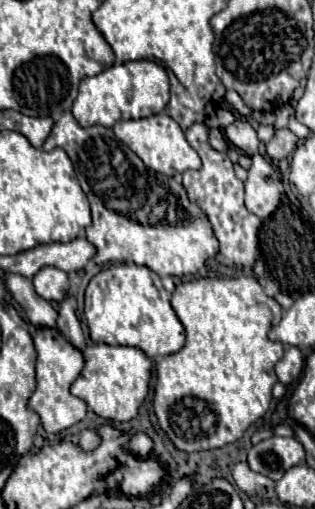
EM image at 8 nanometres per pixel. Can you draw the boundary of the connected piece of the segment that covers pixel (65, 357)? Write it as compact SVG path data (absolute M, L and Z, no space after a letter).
M40 328L34 336L38 360L36 360L36 390L30 398L30 408L38 412L42 426L50 434L58 434L86 416L86 402L70 394L70 384L80 376L84 366L84 356L78 348L74 348L56 328Z

